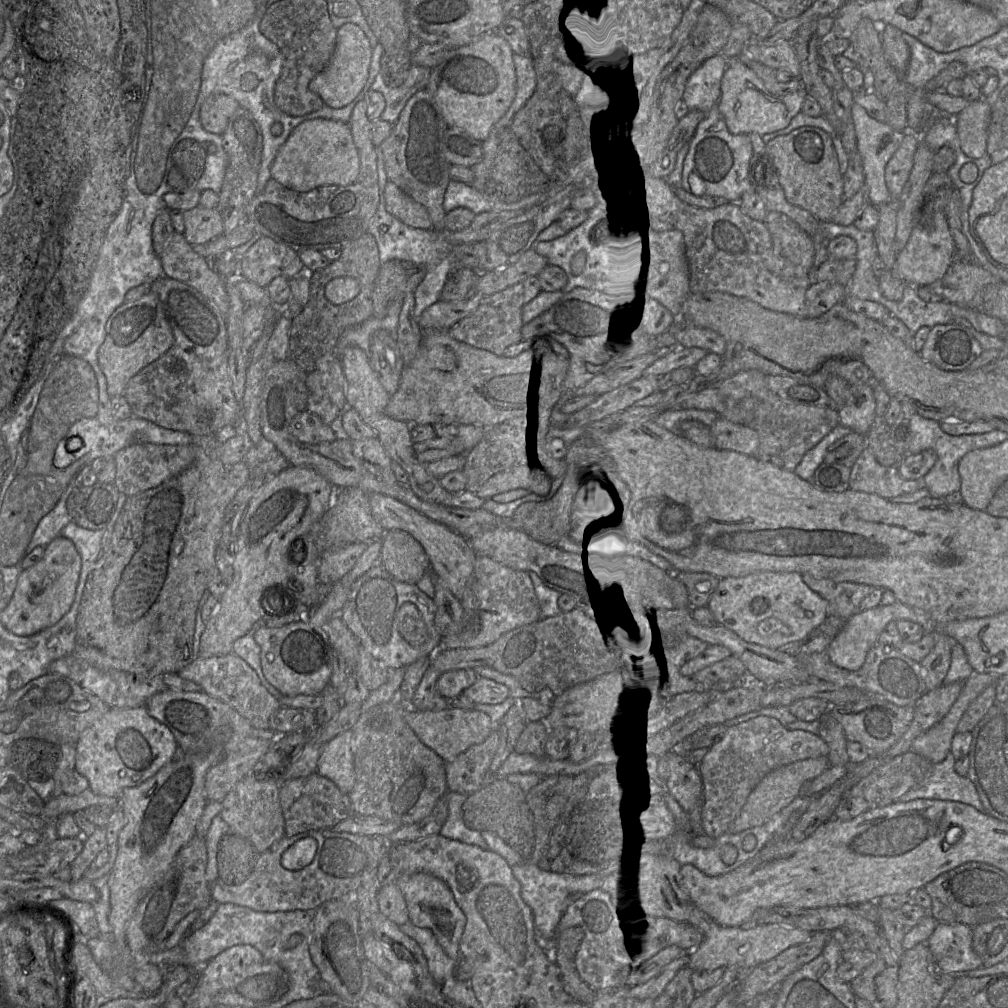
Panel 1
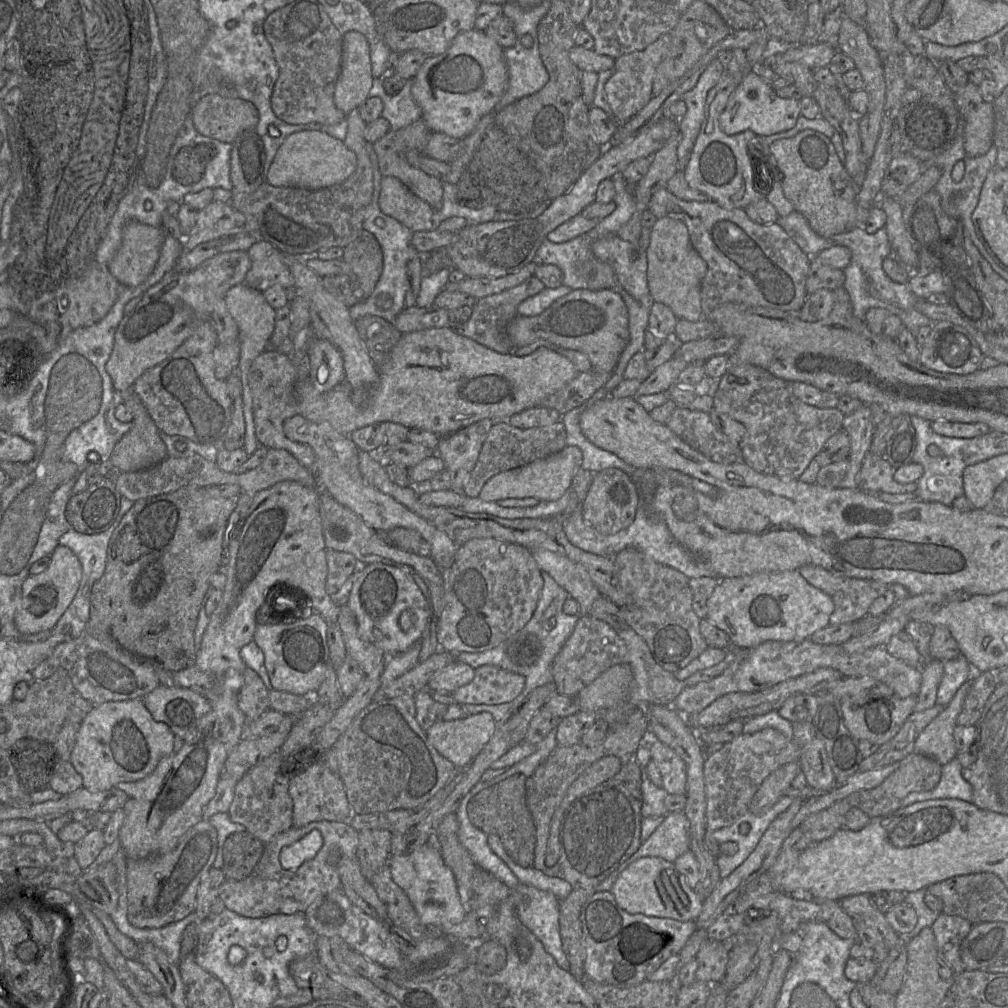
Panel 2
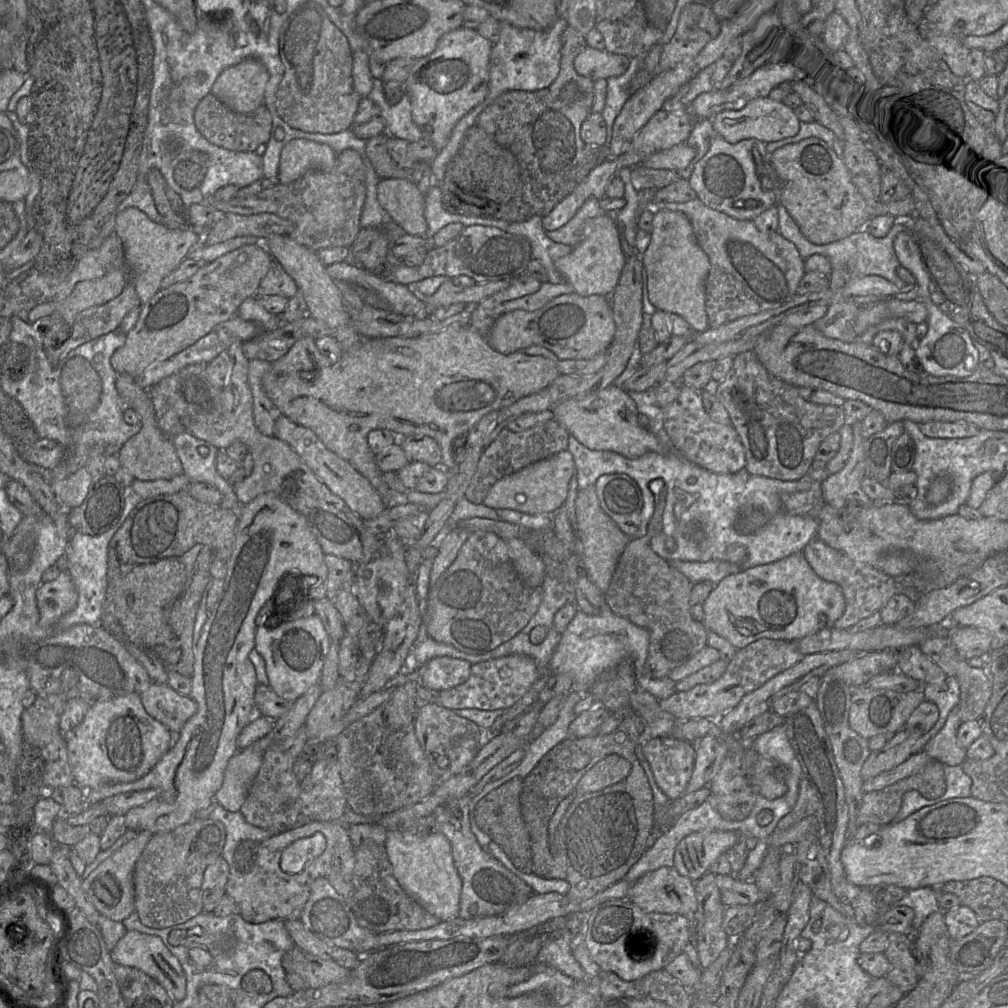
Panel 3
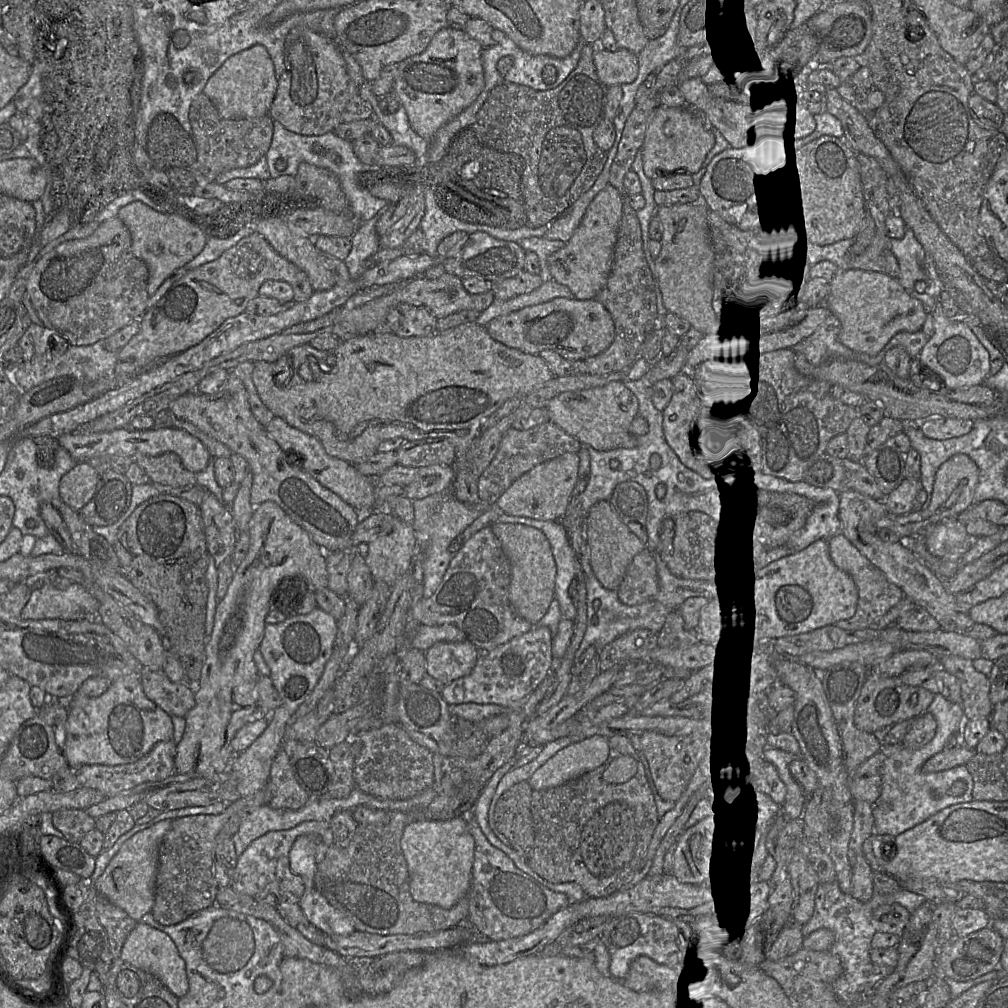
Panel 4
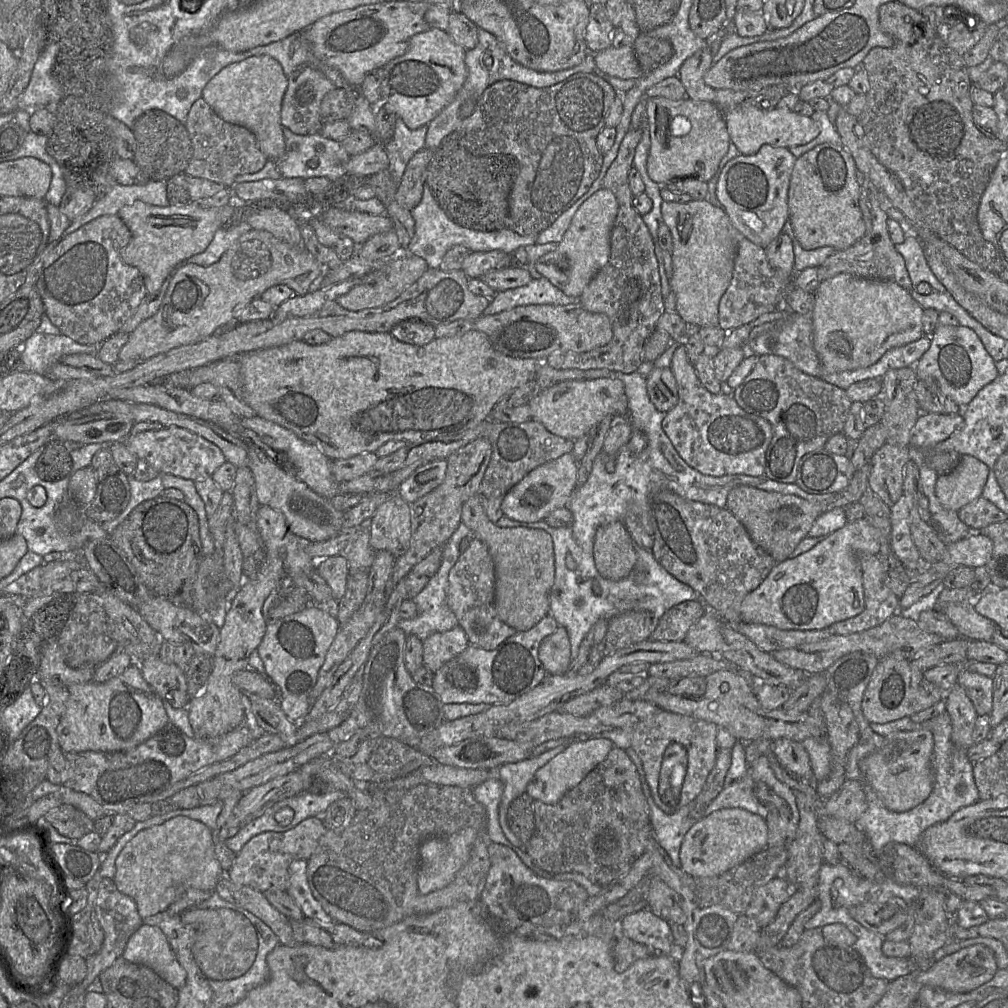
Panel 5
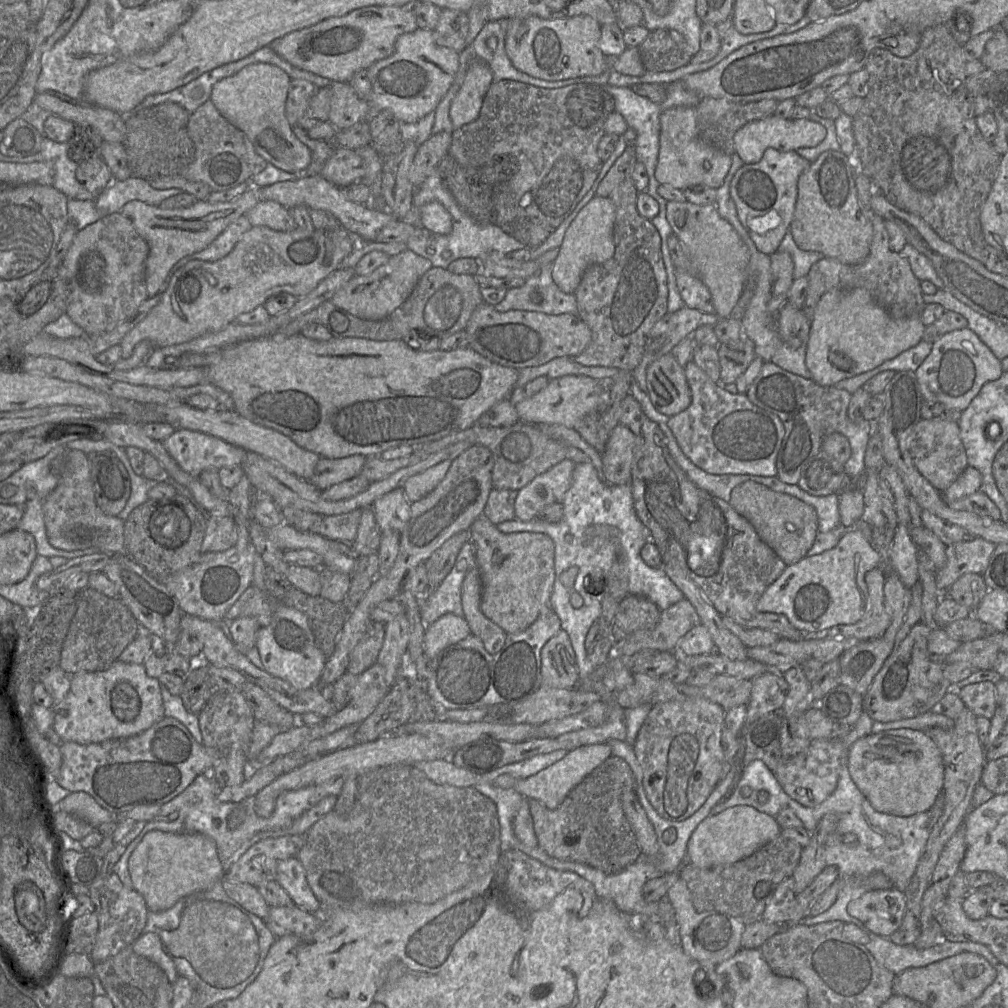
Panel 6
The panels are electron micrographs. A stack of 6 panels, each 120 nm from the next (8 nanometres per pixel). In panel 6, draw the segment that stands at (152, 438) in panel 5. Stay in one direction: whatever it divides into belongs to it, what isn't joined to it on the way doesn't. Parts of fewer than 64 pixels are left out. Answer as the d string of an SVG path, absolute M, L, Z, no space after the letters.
M183 428L175 429L162 443L184 471L197 477L206 469L241 465L247 452L218 437Z

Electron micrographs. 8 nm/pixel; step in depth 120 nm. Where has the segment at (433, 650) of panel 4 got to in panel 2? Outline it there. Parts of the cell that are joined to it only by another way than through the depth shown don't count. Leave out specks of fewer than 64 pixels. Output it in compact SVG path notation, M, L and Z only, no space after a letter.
M455 661L437 671L429 680L431 691L447 691L453 694L458 688L469 684L475 676L475 669L460 661Z

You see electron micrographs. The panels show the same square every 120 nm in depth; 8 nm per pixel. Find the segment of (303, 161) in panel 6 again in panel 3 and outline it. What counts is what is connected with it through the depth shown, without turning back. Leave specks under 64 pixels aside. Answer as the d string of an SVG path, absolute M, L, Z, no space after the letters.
M246 58L225 68L213 81L210 93L234 112L247 114L264 104L269 72L259 60Z

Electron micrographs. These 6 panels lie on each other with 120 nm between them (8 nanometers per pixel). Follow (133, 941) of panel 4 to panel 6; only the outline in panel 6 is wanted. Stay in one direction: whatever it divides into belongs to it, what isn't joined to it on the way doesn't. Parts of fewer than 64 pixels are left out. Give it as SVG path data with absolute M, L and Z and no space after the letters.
M142 933L132 944L133 951L155 964L157 964L173 983L178 978L178 973L172 957L164 948L163 942L157 933Z

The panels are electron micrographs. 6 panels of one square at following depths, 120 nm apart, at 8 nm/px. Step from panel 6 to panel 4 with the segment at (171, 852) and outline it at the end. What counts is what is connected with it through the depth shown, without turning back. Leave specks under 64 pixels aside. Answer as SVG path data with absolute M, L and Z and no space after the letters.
M164 820L136 833L122 845L103 874L93 883L98 894L124 910L137 923L153 908L159 847L171 824L172 820Z

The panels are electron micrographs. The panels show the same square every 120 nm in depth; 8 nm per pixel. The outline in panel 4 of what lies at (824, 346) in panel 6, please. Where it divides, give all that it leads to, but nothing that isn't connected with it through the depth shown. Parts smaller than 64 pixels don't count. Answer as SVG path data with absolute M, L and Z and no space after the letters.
M838 271L825 283L821 305L838 321L838 341L855 351L876 356L900 332L920 331L928 310L911 297L898 280L874 271Z

